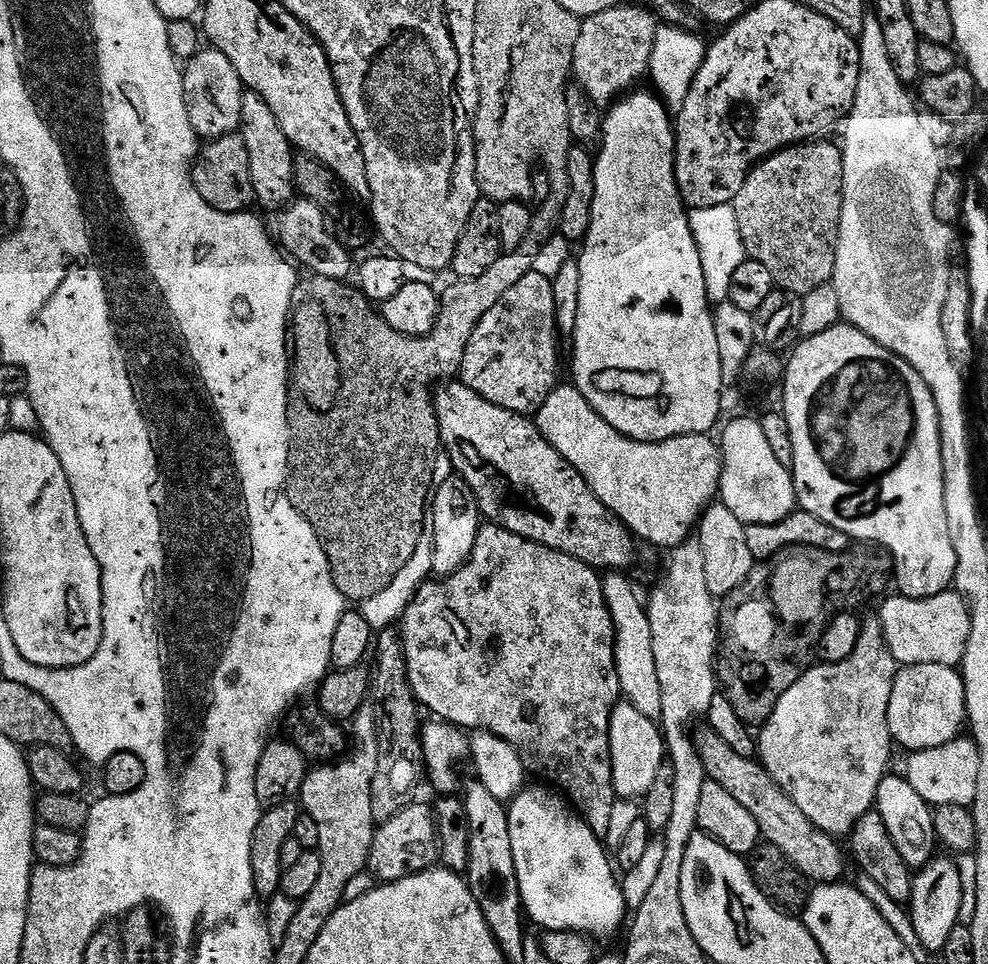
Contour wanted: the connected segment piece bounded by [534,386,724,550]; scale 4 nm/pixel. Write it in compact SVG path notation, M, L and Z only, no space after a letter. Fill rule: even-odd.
M575 386L556 387L535 413L534 423L550 446L586 478L590 490L641 541L649 540L663 550L677 548L693 535L701 516L717 499L724 457L711 435L675 436L657 444L632 440L603 420Z

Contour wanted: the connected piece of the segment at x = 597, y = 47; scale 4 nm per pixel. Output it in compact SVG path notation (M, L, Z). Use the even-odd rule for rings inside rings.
M622 2L617 8L602 10L602 14L589 16L581 23L578 46L574 46L572 76L595 104L611 105L633 87L631 84L635 80L649 75L657 27L657 17L647 7L635 8L628 2Z

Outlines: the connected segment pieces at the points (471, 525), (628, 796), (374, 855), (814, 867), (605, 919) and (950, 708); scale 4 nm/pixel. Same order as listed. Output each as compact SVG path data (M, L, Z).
M448 474L435 485L430 500L430 540L432 536L432 568L437 577L452 576L472 556L476 535L482 527L480 507L461 476Z
M621 702L611 712L610 746L617 797L628 802L643 798L660 777L660 767L666 762L666 745L661 727L632 704Z
M411 802L400 813L394 814L388 821L381 823L374 834L374 842L370 846L370 858L367 871L380 884L393 884L407 876L413 876L416 872L424 872L433 867L438 860L438 833L436 831L436 813L431 807L424 804Z
M697 731L694 739L704 763L705 777L718 782L722 790L728 791L741 806L750 810L750 814L754 814L761 837L775 846L804 875L805 880L816 886L841 883L849 864L845 849L844 852L840 849L841 841L829 832L816 828L814 822L810 822L810 818L806 818L806 814L802 814L795 802L776 785L774 778L770 778L759 759L742 758L738 750L730 750L730 746L722 742L717 732L703 731Z
M525 787L507 805L510 846L514 846L514 866L518 870L520 897L527 919L531 923L533 920L540 930L583 932L589 938L612 936L623 924L625 927L630 912L623 898L621 881L612 873L613 861L601 837L594 834L594 830L584 821L583 816L574 811L571 803L551 787L543 787Z
M909 664L901 667L894 678L894 690L890 694L888 725L893 741L909 753L924 748L937 748L957 739L960 727L968 719L964 678L956 668L937 664Z

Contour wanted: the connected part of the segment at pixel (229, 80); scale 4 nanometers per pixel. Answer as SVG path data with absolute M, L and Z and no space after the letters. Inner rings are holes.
M208 46L187 61L182 71L186 114L190 114L190 126L194 126L197 137L209 141L239 133L242 98L246 89L240 81L238 70L234 70L234 62L230 62L230 58L226 58L226 54L217 48Z

